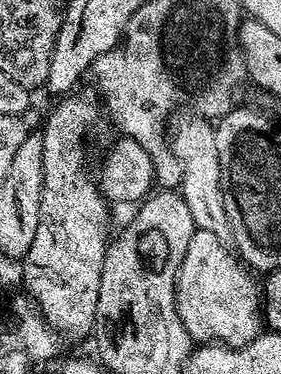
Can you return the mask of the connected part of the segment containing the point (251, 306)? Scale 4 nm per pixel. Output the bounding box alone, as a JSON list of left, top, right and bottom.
[175,231,263,347]

